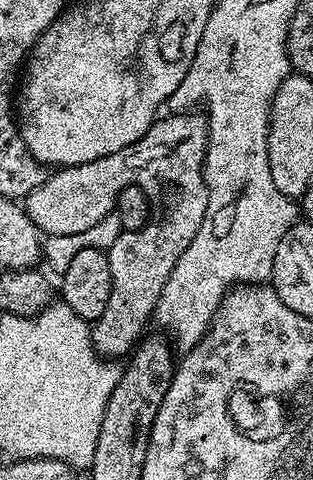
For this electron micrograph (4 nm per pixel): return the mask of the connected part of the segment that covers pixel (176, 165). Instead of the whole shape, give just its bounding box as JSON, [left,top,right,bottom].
[22,111,209,361]

